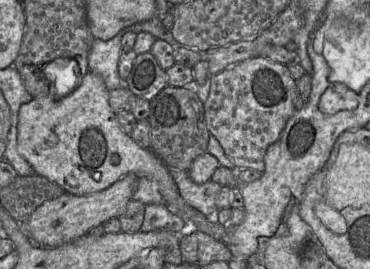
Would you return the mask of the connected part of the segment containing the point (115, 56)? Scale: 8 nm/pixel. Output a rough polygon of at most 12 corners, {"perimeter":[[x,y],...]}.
{"perimeter":[[122,29],[108,41],[94,38],[89,70],[108,91],[126,83],[118,74]]}

